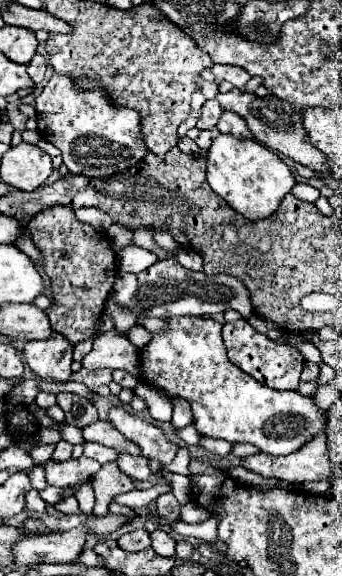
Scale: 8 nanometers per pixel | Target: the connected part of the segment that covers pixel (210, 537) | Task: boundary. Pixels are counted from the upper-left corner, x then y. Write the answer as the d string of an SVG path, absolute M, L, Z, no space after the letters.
M212 514L206 522L202 524L186 524L186 522L178 522L178 524L172 524L172 530L180 536L192 536L192 538L200 538L208 544L214 544L224 552L226 550L226 544L222 544L220 540L216 540L216 526L220 522L220 516L218 514Z

